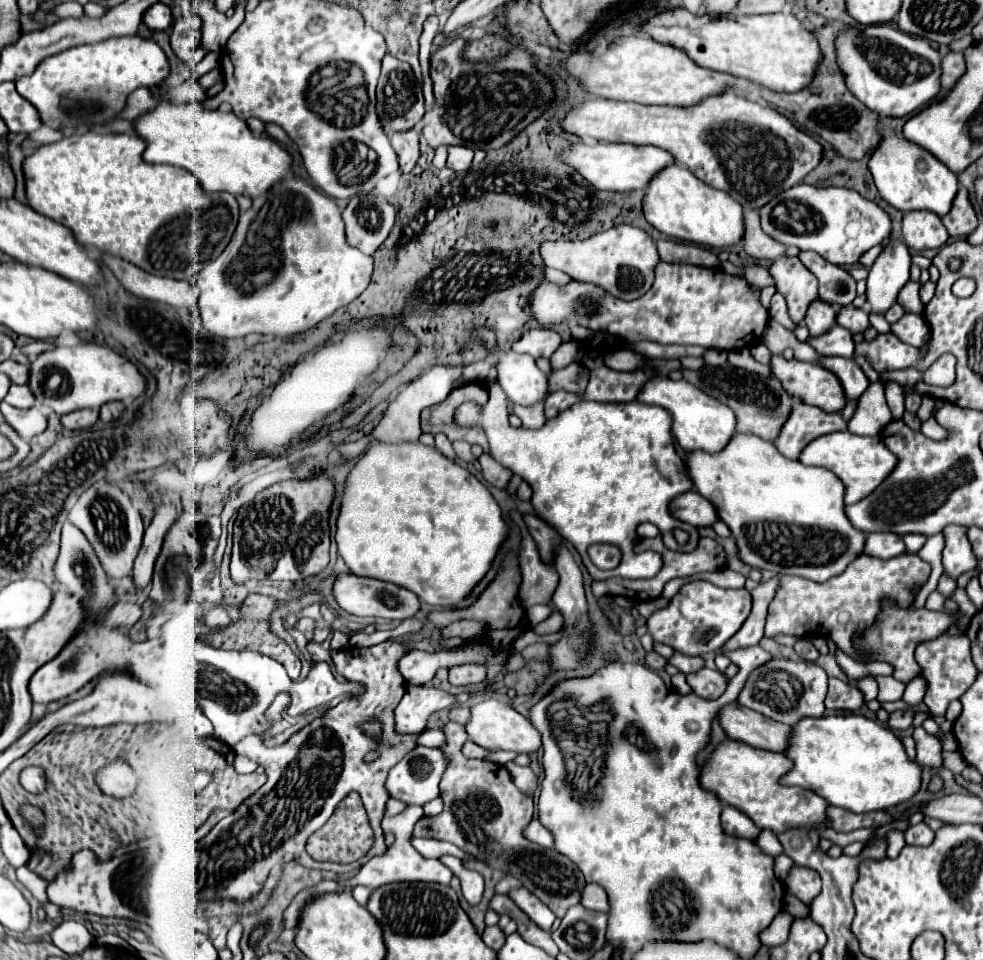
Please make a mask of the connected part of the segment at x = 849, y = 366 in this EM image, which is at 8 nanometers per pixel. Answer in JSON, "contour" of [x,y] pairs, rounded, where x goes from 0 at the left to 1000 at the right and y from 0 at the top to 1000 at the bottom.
{"contour":[[[836,372],[830,376],[832,380],[836,380],[838,384],[846,386],[857,403],[859,403],[859,411],[863,418],[873,416],[885,401],[883,393],[879,391],[879,386],[875,384],[875,380],[869,374],[857,374],[857,372]]]}

